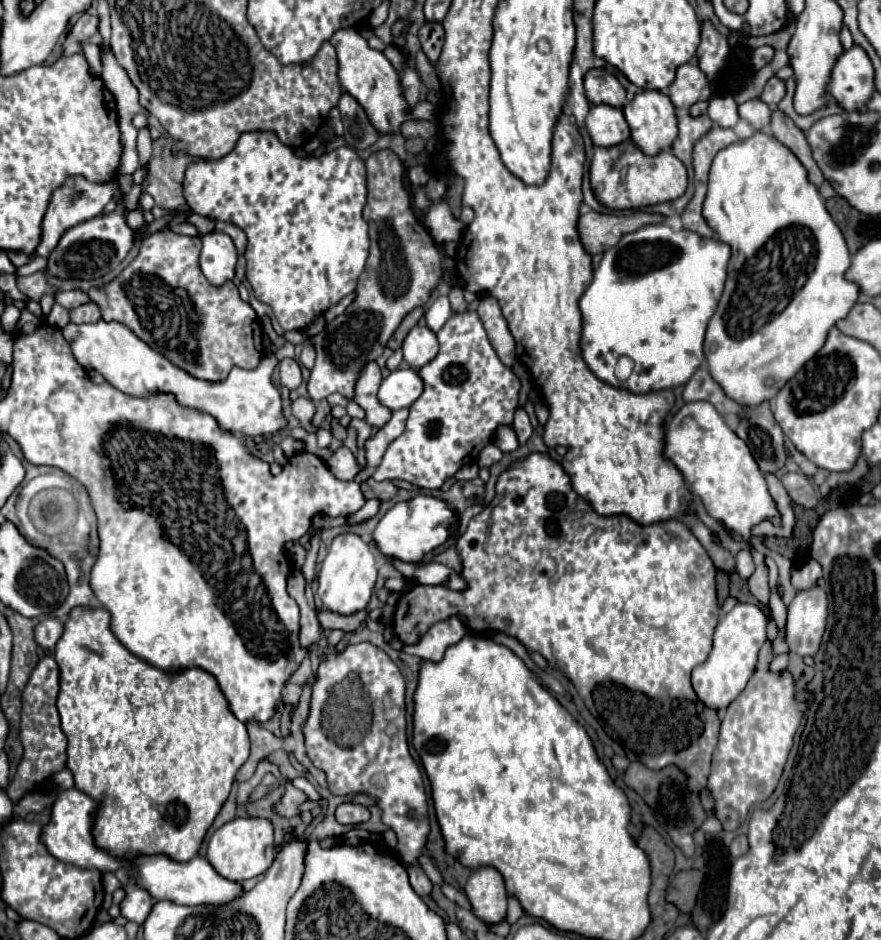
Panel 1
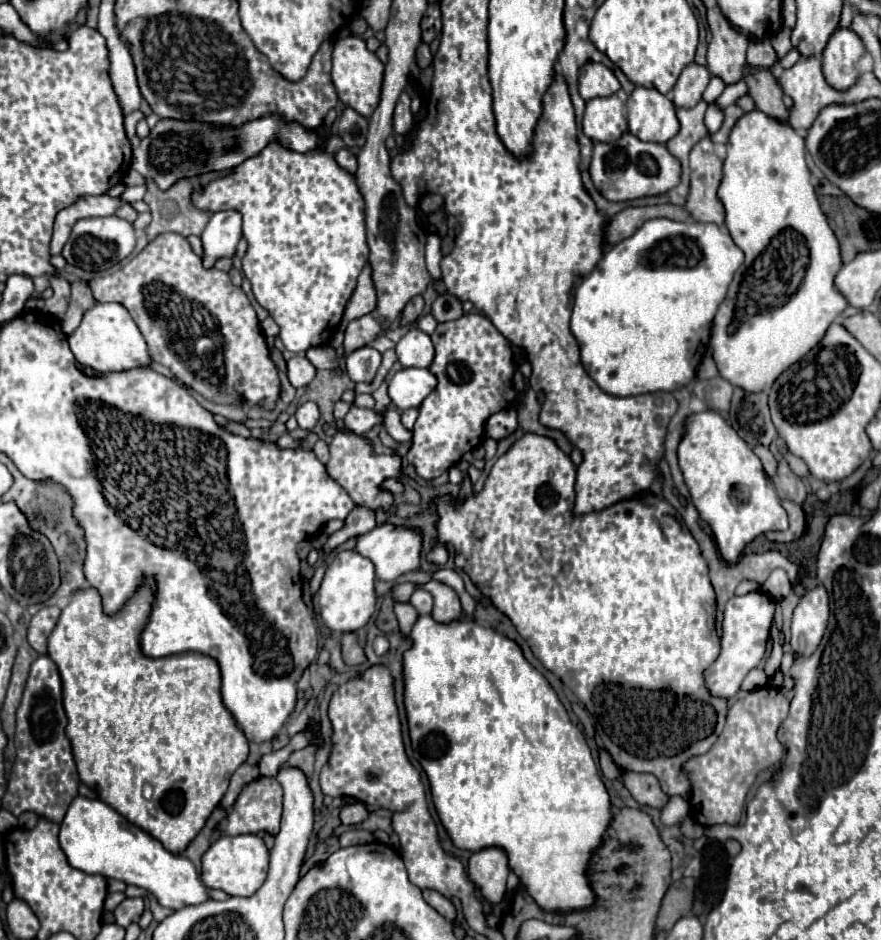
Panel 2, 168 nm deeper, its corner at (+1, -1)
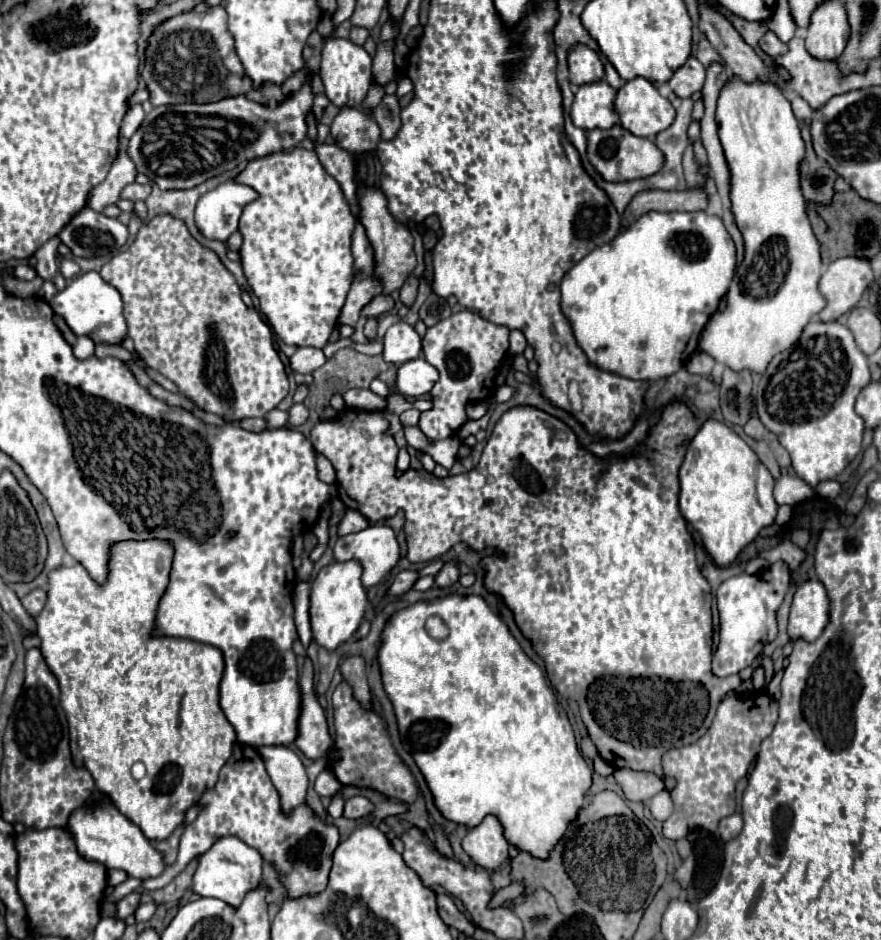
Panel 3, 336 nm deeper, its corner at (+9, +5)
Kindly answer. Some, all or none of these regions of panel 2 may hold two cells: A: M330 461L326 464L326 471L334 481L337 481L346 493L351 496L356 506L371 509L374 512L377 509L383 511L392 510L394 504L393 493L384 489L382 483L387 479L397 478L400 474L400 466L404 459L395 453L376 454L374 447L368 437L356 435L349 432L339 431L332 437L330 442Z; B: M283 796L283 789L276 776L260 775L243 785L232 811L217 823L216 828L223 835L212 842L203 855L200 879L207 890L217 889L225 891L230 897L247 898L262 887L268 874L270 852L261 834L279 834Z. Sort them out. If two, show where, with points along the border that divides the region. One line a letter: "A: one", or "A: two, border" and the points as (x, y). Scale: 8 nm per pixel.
A: one
B: two, border (223, 835), (244, 833), (258, 833), (260, 835)

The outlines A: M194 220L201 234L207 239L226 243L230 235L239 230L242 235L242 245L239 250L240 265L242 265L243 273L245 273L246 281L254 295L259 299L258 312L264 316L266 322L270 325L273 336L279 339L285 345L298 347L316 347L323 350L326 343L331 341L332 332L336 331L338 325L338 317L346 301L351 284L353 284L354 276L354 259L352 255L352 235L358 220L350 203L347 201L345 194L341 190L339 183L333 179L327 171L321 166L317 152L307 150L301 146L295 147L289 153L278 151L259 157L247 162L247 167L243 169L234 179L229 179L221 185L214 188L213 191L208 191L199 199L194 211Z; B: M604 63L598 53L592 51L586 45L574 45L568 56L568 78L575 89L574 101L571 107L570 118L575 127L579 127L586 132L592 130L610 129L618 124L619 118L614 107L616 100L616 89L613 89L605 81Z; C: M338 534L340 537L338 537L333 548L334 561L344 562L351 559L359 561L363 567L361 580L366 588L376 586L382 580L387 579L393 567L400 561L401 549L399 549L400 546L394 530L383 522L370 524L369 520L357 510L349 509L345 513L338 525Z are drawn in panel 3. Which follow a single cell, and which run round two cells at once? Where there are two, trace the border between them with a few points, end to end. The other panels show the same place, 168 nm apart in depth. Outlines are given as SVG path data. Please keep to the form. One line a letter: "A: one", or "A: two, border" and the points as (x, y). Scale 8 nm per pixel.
A: two, border (234, 179), (241, 184), (247, 184), (257, 194), (243, 208), (237, 223), (238, 229)
B: two, border (603, 79), (580, 84), (576, 88)
C: two, border (369, 524), (360, 530), (340, 536)

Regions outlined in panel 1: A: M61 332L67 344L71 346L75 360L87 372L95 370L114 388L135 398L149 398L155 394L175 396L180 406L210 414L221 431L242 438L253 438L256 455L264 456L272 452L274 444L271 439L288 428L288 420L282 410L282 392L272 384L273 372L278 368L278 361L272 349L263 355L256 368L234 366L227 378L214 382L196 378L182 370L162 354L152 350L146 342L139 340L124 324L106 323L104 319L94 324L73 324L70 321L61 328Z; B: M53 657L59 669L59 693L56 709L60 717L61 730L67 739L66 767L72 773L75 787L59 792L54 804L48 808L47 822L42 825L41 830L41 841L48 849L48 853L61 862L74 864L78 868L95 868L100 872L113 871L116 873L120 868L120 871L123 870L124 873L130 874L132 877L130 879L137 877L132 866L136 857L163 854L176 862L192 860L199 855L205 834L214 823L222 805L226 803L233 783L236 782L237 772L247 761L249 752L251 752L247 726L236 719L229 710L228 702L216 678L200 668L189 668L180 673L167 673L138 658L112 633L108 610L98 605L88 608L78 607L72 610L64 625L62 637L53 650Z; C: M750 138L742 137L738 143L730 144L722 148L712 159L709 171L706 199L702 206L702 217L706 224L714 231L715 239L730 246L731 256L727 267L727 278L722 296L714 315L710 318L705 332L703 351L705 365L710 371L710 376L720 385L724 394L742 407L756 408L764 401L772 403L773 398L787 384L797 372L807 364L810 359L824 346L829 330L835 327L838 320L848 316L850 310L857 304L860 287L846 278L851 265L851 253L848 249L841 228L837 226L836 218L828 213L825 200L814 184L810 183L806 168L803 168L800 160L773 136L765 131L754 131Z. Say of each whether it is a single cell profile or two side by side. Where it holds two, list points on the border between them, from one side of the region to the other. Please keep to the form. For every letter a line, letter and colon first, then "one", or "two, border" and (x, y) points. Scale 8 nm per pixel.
A: one
B: two, border (74, 787), (96, 802), (90, 828), (93, 843), (117, 859), (125, 860), (123, 870)
C: one

